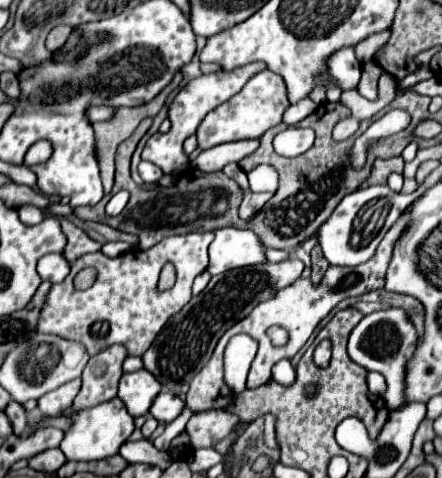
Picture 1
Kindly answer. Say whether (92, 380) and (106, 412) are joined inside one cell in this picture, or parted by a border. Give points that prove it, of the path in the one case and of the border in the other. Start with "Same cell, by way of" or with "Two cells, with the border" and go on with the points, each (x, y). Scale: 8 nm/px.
Two cells, with the border (70, 416), (118, 397)

